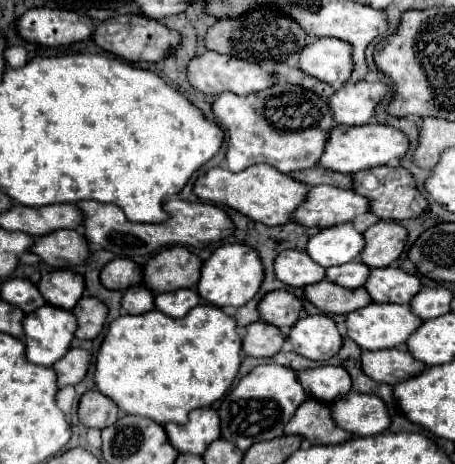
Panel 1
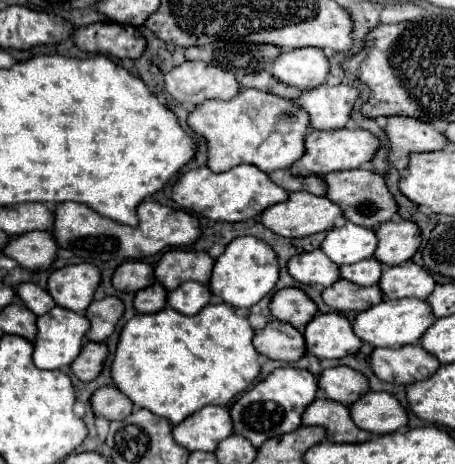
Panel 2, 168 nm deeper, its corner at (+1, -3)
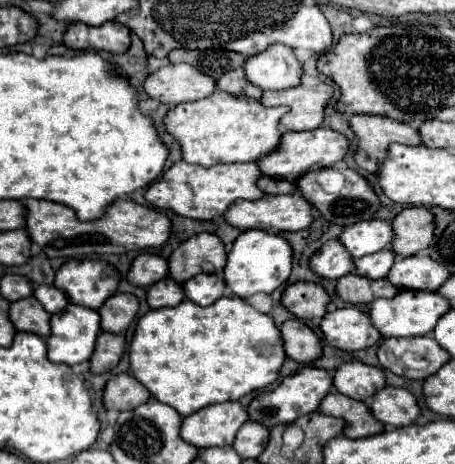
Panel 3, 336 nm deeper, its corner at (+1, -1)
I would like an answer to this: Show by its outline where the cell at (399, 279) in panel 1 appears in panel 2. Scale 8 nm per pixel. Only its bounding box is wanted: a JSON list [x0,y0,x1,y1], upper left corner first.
[380,260,436,298]

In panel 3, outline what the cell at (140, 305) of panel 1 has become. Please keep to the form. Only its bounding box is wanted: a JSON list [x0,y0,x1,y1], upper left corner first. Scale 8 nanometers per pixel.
[146,278,184,308]

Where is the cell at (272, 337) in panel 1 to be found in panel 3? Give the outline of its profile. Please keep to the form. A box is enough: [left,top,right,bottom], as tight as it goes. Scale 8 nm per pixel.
[280,320,322,364]

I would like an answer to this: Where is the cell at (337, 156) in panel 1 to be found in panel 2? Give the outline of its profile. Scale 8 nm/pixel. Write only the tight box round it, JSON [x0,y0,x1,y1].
[290,128,378,176]

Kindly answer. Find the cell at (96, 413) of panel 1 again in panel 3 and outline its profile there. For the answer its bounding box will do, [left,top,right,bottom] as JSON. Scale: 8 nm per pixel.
[102,374,148,410]

